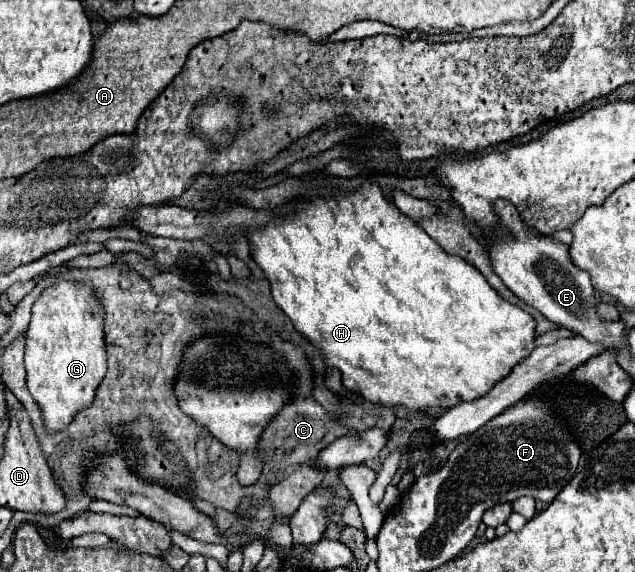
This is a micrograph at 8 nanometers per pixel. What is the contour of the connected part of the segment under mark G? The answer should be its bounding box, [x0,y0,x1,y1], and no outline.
[25,281,107,433]

